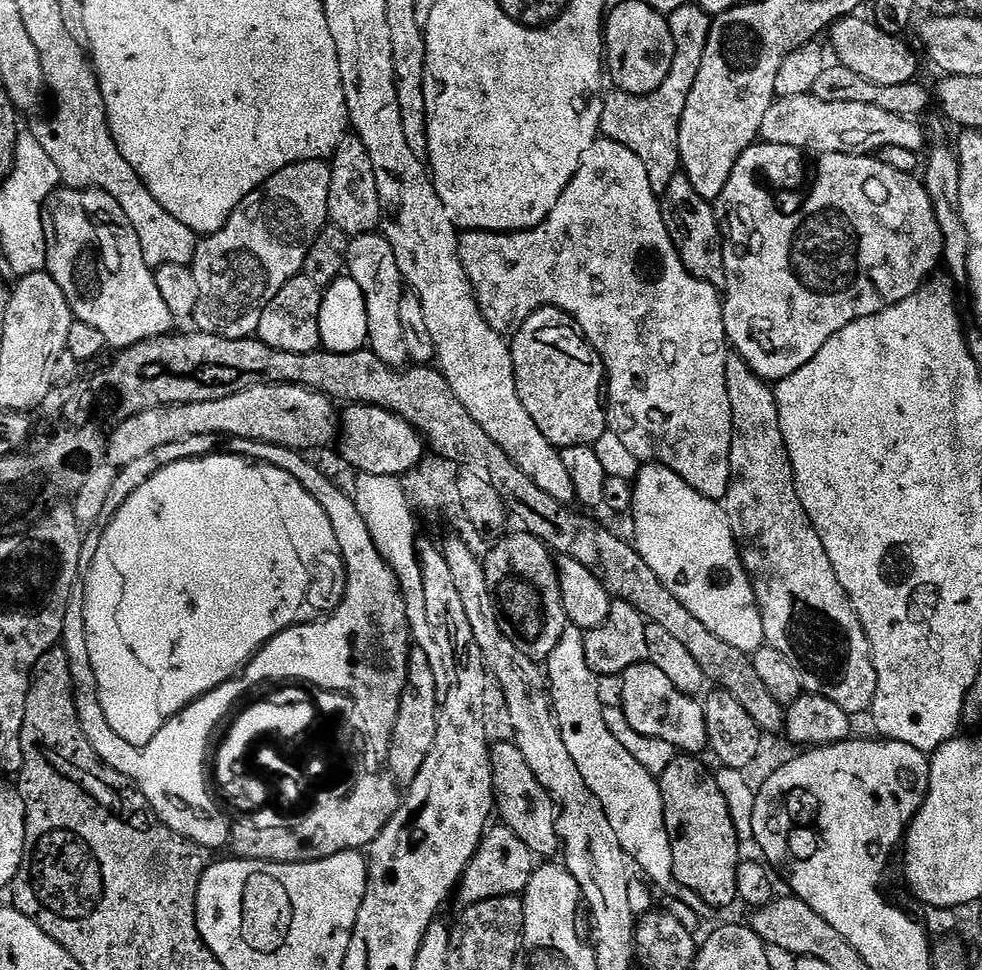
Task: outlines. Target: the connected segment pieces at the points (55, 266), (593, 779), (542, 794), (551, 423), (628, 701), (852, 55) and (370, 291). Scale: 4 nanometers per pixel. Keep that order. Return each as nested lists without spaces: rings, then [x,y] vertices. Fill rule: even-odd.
[[[59,187],[48,197],[48,275],[58,282],[73,317],[86,326],[98,326],[108,348],[123,350],[173,331],[170,306],[158,290],[156,273],[148,267],[130,226],[130,218],[110,194],[98,188]]]
[[[565,628],[562,638],[558,638],[558,646],[554,646],[546,661],[546,687],[552,697],[552,710],[556,714],[562,742],[566,742],[566,751],[578,765],[586,786],[590,786],[594,798],[602,802],[602,810],[606,810],[606,818],[610,818],[610,826],[614,826],[614,834],[618,834],[625,856],[645,872],[647,883],[653,889],[661,888],[665,897],[681,900],[686,908],[699,909],[702,902],[698,894],[681,886],[672,873],[674,850],[666,830],[659,779],[652,776],[606,726],[606,704],[600,701],[602,680],[586,662],[584,634],[583,628]]]
[[[514,742],[507,743],[493,743],[490,748],[492,784],[496,787],[495,811],[502,823],[510,830],[514,830],[514,834],[518,834],[518,838],[522,838],[522,842],[526,842],[533,857],[555,857],[552,855],[555,852],[557,855],[562,848],[560,831],[556,829],[558,815],[556,803],[552,801],[550,794],[542,786],[542,782],[538,782],[538,778],[534,778],[530,765],[526,763],[526,758],[522,758],[522,750],[518,750],[518,746]]]
[[[539,308],[516,329],[511,337],[510,347],[516,393],[518,398],[522,398],[522,406],[526,406],[526,414],[534,418],[534,426],[538,426],[538,430],[542,430],[542,434],[546,434],[546,438],[558,450],[579,444],[595,446],[598,438],[602,438],[602,434],[608,428],[606,404],[602,399],[606,388],[604,364],[599,354],[588,343],[584,333],[577,328],[574,317],[560,308]]]
[[[647,662],[630,666],[623,672],[620,682],[619,707],[624,709],[626,722],[630,722],[638,734],[662,738],[662,742],[670,742],[670,746],[684,754],[700,754],[708,748],[703,703],[697,697],[678,690],[674,682],[658,670],[658,666]]]
[[[853,14],[832,25],[832,48],[836,51],[835,59],[846,65],[854,74],[862,74],[866,82],[874,82],[878,86],[902,86],[911,84],[917,79],[916,71],[920,64],[907,44],[907,39],[891,36],[883,32],[876,23],[863,15]]]
[[[379,231],[351,237],[346,272],[354,278],[354,282],[358,282],[358,286],[362,286],[362,294],[366,298],[367,347],[392,368],[407,365],[406,338],[402,338],[402,317],[398,311],[398,306],[402,306],[406,285],[398,270],[398,258],[394,258],[394,250],[387,238]]]

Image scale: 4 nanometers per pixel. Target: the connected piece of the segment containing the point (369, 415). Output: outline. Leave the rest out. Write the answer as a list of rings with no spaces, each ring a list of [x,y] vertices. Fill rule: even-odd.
[[[350,404],[338,420],[338,445],[344,460],[360,474],[378,474],[403,478],[426,456],[426,445],[413,430],[393,412],[369,404]]]

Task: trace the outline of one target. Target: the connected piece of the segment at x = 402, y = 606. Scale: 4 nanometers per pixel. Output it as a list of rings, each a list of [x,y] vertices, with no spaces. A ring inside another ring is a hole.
[[[210,434],[186,438],[182,442],[170,442],[170,446],[158,446],[158,450],[150,450],[150,454],[140,458],[140,464],[130,462],[128,467],[132,472],[129,479],[121,470],[117,471],[116,481],[110,489],[110,496],[114,498],[112,504],[116,504],[115,499],[123,504],[126,498],[130,498],[133,488],[142,486],[151,476],[158,474],[158,470],[174,462],[219,452],[226,456],[241,456],[244,460],[257,464],[269,464],[278,470],[286,470],[286,474],[298,478],[304,489],[314,494],[314,498],[318,498],[322,510],[326,510],[326,518],[330,518],[330,526],[334,526],[334,538],[338,538],[338,546],[344,559],[344,601],[338,605],[335,612],[319,622],[297,624],[279,632],[248,661],[243,669],[247,675],[246,684],[227,680],[225,684],[220,684],[204,696],[198,697],[179,714],[171,716],[166,726],[158,730],[156,738],[145,744],[132,745],[127,738],[108,731],[106,714],[100,705],[95,680],[77,679],[74,684],[76,709],[80,715],[82,730],[88,736],[90,746],[94,746],[94,750],[100,755],[100,759],[143,792],[152,811],[163,824],[205,850],[220,848],[230,840],[229,817],[220,811],[216,803],[219,799],[218,790],[226,790],[225,784],[220,784],[220,763],[223,749],[232,739],[228,732],[236,728],[236,720],[244,720],[252,709],[280,708],[280,704],[284,704],[284,700],[280,700],[280,676],[304,676],[327,685],[331,693],[349,692],[356,699],[356,712],[360,715],[358,732],[362,737],[363,747],[365,744],[372,751],[372,754],[369,752],[369,763],[382,766],[388,760],[394,722],[398,722],[398,702],[408,681],[410,651],[406,602],[396,575],[392,573],[382,554],[378,554],[378,546],[374,546],[374,538],[370,538],[370,530],[362,519],[355,499],[349,493],[347,496],[314,461],[308,460],[312,458],[305,453],[246,438]],[[268,676],[276,676],[276,684],[250,683]],[[236,693],[240,694],[240,716],[221,716]],[[155,748],[156,772],[160,776],[151,776],[147,772],[148,755]],[[203,755],[204,784],[201,783],[200,776],[200,760]]]

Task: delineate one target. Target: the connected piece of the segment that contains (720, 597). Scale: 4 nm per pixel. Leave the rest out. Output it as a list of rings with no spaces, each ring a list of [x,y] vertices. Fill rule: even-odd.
[[[648,462],[641,467],[636,474],[632,485],[634,498],[632,499],[632,528],[636,531],[634,547],[641,558],[658,574],[658,578],[710,630],[710,634],[718,634],[722,642],[734,646],[734,650],[742,650],[746,653],[757,652],[765,647],[764,627],[760,617],[760,605],[756,603],[756,595],[752,589],[752,579],[748,571],[744,569],[742,553],[736,546],[736,539],[730,530],[730,518],[724,513],[723,503],[706,498],[694,490],[674,470],[670,470],[665,464]]]

